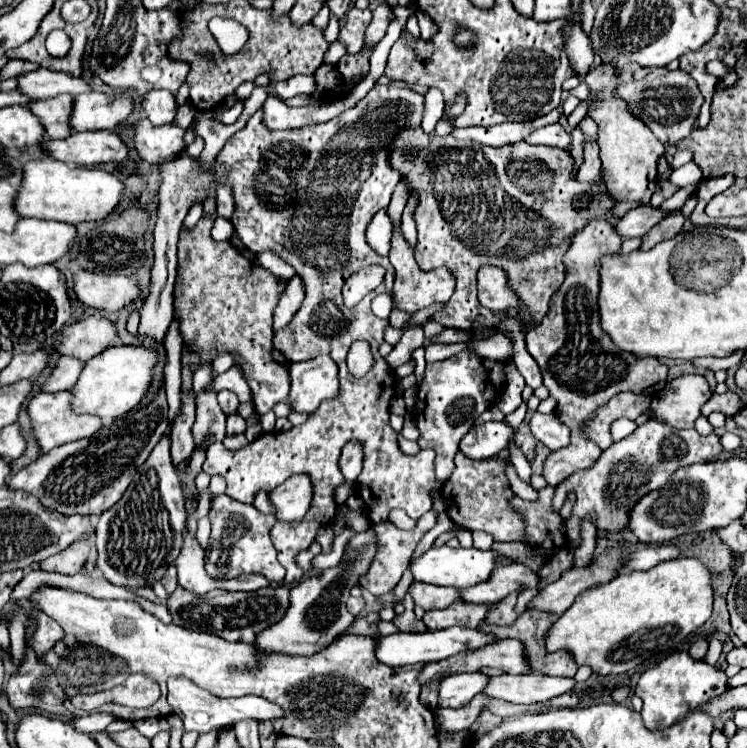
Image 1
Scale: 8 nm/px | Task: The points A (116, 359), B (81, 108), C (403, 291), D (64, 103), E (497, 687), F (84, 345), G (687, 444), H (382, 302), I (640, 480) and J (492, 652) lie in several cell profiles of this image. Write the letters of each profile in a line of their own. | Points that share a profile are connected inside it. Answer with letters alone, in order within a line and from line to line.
A
B
C
D
E
F
G I
H
J

